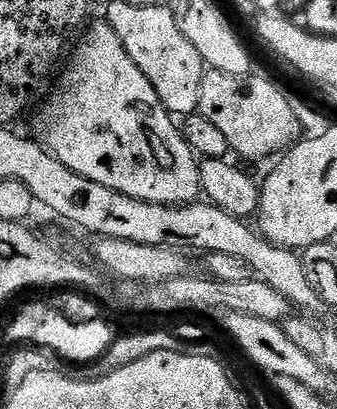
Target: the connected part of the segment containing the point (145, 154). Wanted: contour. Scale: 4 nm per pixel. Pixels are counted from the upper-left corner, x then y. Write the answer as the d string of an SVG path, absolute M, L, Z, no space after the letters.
M105 22L92 24L81 33L81 36L83 35L82 41L75 46L74 53L72 53L73 48L69 53L69 56L71 55L70 61L68 61L68 56L68 59L65 61L65 64L67 63L66 69L64 69L65 64L61 69L61 72L63 72L62 77L58 80L58 89L51 94L50 101L46 104L46 113L42 116L42 128L46 131L45 147L60 162L64 162L64 166L68 166L68 170L72 170L84 178L92 178L92 182L100 182L100 186L108 186L120 194L128 194L128 198L136 198L144 202L156 202L157 204L195 203L199 199L202 190L200 178L198 177L199 157L195 156L194 151L188 146L188 142L182 137L175 117L167 112L166 107L160 102L156 90L152 90L152 82L148 82L148 78L144 78L144 74L140 74L136 62L132 62L132 58L128 58L128 50L124 50L120 38L116 38L116 30L112 30L110 25Z

